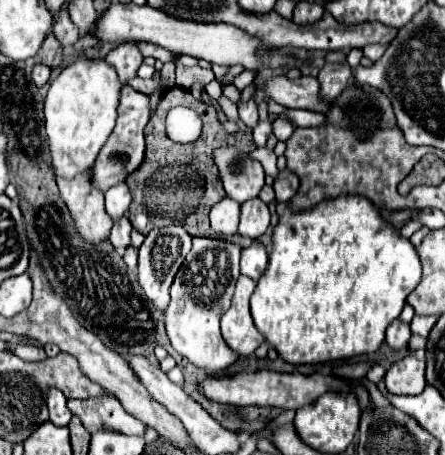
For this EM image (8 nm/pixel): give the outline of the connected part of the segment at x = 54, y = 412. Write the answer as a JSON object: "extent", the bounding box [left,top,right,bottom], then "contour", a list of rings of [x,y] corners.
{"extent":[47,389,71,427],"contour":[[[49,389],[49,399],[47,399],[47,405],[49,405],[49,421],[63,427],[71,421],[71,411],[67,409],[67,399],[65,395],[59,391],[59,389]]]}

